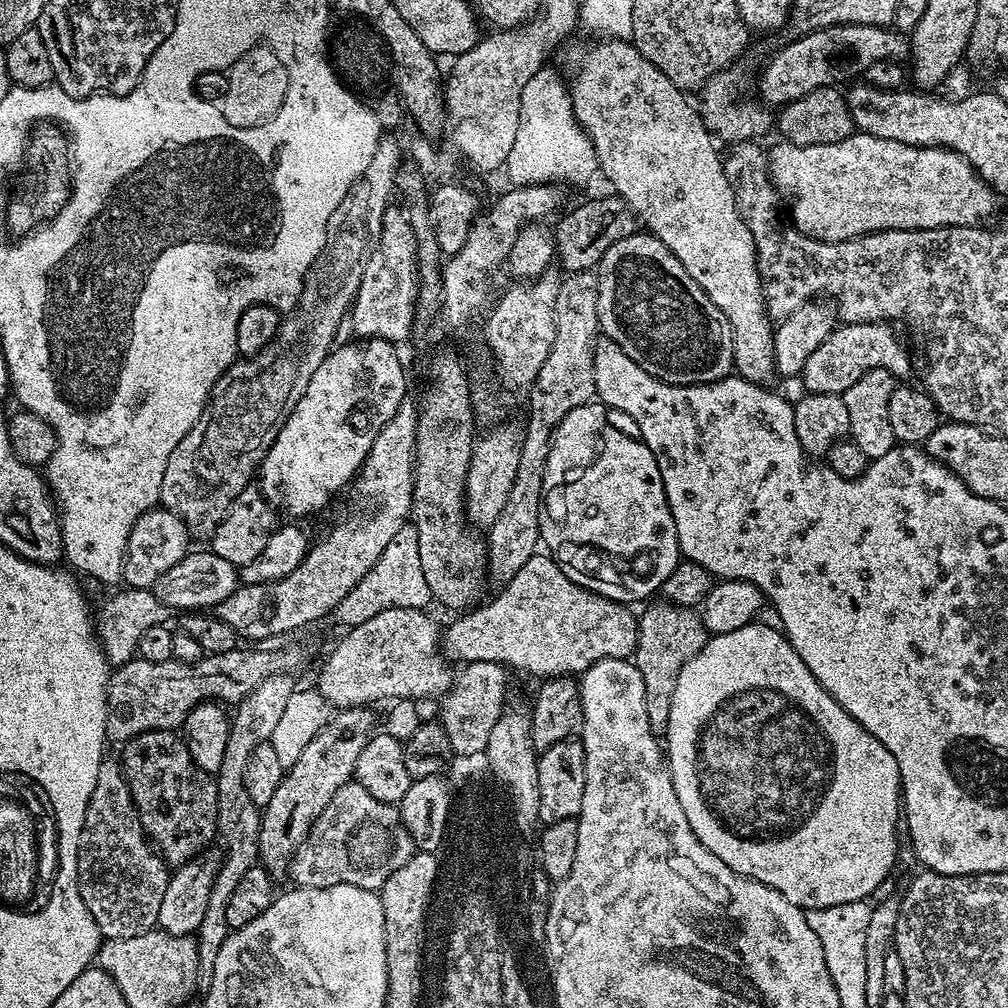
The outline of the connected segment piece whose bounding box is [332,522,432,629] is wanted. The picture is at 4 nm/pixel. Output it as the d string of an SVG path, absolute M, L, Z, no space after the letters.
M404 524L394 538L390 540L386 550L379 556L378 562L371 567L365 578L346 594L335 607L332 618L342 624L345 629L361 625L376 613L388 609L425 609L431 603L431 592L427 585L422 560L418 547L418 530L416 524Z

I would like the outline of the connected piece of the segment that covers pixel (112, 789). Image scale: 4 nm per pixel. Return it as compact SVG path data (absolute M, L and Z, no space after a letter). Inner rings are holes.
M105 758L98 770L98 782L94 782L94 794L90 794L90 806L86 806L86 822L78 850L80 897L82 902L86 902L86 910L90 910L101 937L104 940L117 940L153 931L157 927L158 909L162 906L162 894L166 894L169 875L169 865L164 863L164 859L144 835L144 827L140 825L124 769L115 759Z

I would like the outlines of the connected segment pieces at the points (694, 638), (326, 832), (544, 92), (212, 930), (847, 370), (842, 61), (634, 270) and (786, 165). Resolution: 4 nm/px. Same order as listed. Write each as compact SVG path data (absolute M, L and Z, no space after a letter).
M671 602L659 603L649 603L649 608L639 613L634 663L646 685L646 716L650 718L652 731L664 734L670 722L670 702L674 702L678 674L682 674L682 666L686 666L686 662L702 650L702 646L710 639L710 633L695 607Z
M350 782L346 786L342 786L338 790L338 794L334 794L334 798L330 798L326 810L322 810L322 814L316 816L316 820L312 823L310 834L304 839L302 846L297 848L296 853L292 855L290 876L293 876L293 878L296 879L293 881L302 888L325 888L326 886L349 884L350 886L362 886L362 890L376 892L386 882L386 878L390 878L390 874L394 874L394 870L402 870L402 866L406 866L406 862L410 862L410 858L415 856L417 851L416 844L410 838L410 834L402 822L399 807L394 804L387 804L386 802L378 802L378 798L374 798L373 795L371 795L369 791L364 790L360 784Z
M541 68L540 74L530 78L530 82L526 82L526 90L522 90L518 135L514 138L506 165L506 173L516 186L584 184L598 172L594 146L572 112L569 85L552 76L550 68Z
M288 674L271 676L254 689L241 704L235 705L230 716L226 754L222 754L222 766L215 773L216 793L218 794L218 818L216 830L218 844L224 847L224 857L218 860L214 886L210 890L210 898L206 901L206 914L202 914L202 926L194 934L198 946L198 978L197 989L204 994L211 993L214 978L214 958L218 958L218 950L222 950L222 942L226 942L229 926L226 922L226 906L230 902L238 881L246 870L257 867L260 847L258 834L260 833L261 809L246 794L246 762L250 762L250 754L259 744L269 743L274 734L274 726L282 719L282 710L286 710L286 702L290 702L290 694L294 690L293 677Z
M877 322L875 324L845 324L833 327L832 333L806 358L806 366L802 373L805 389L808 392L817 392L818 394L841 395L862 374L870 370L887 368L893 376L903 378L912 368L912 360L908 357L908 348L900 341L900 336L895 332L893 325L888 322Z
M831 24L828 28L818 28L797 35L797 40L774 53L760 76L759 99L768 106L783 106L810 94L816 88L830 88L843 85L843 80L851 76L867 73L874 62L883 60L907 61L910 56L910 40L905 33L883 24Z
M638 230L633 236L622 238L604 252L598 265L598 322L600 332L613 340L646 374L667 384L709 384L733 375L736 363L736 341L726 314L710 302L710 298L686 274L686 266L647 231Z
M857 131L842 142L829 144L798 146L779 143L772 149L769 147L766 152L769 177L786 212L788 207L787 215L791 223L799 232L815 240L842 242L891 228L922 230L966 224L980 226L996 212L998 193L977 174L970 161L948 148L919 148L862 131Z

